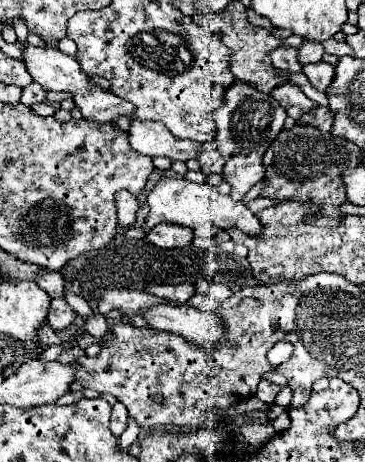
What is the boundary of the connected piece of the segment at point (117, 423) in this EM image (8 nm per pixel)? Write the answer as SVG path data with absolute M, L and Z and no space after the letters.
M117 402L115 406L113 406L113 412L111 412L111 432L115 434L115 436L121 436L123 432L125 432L125 428L127 428L127 412L125 412L125 406L121 404L121 402Z

